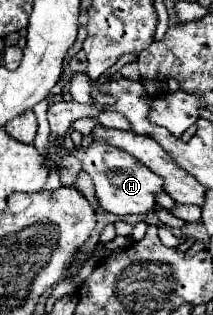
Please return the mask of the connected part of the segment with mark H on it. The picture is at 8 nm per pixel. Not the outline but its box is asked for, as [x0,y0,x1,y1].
[47,138,163,216]

